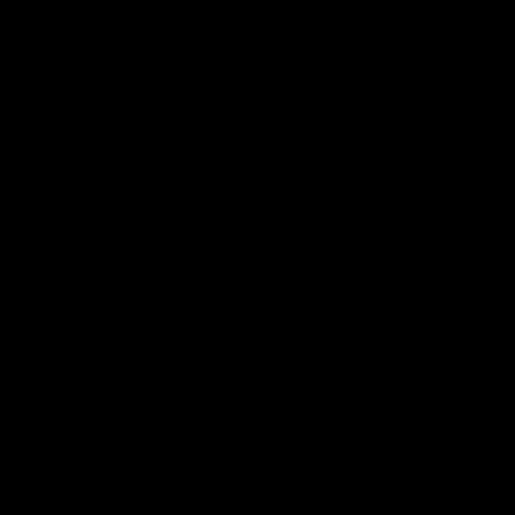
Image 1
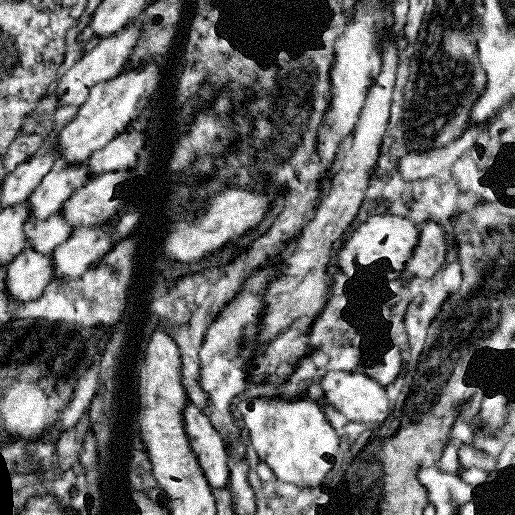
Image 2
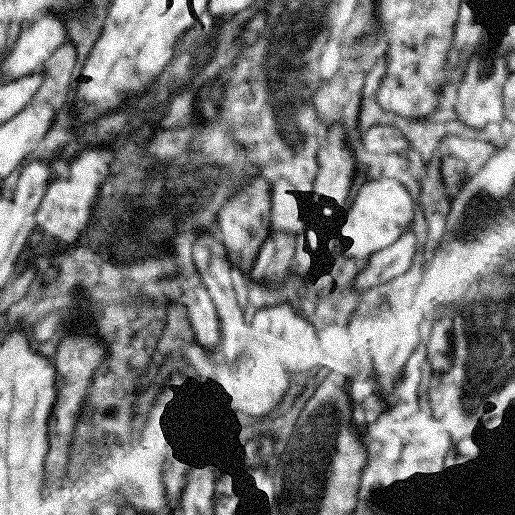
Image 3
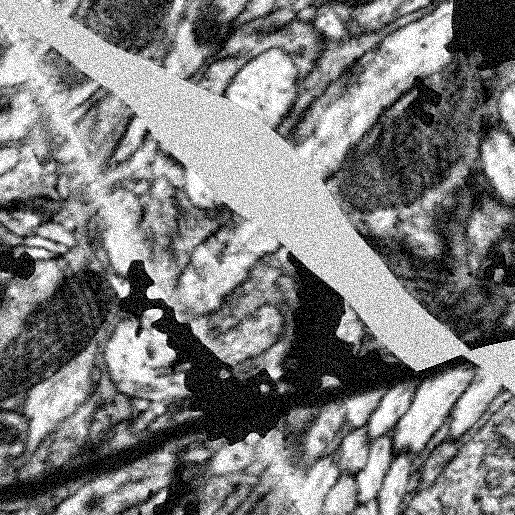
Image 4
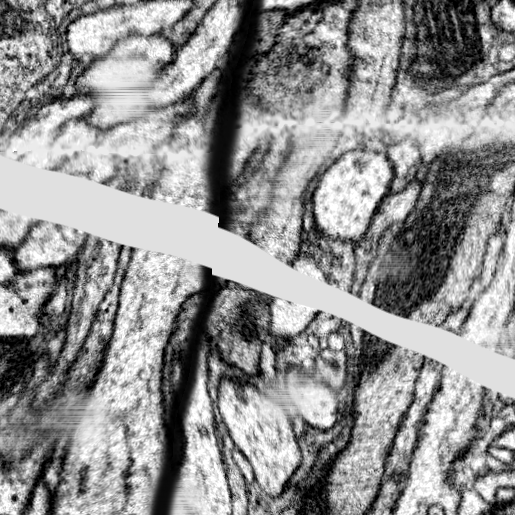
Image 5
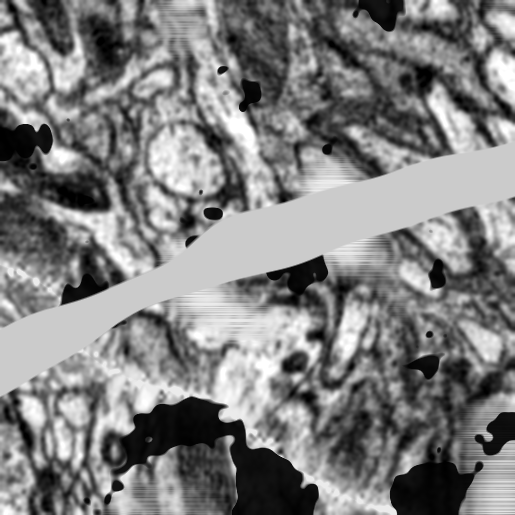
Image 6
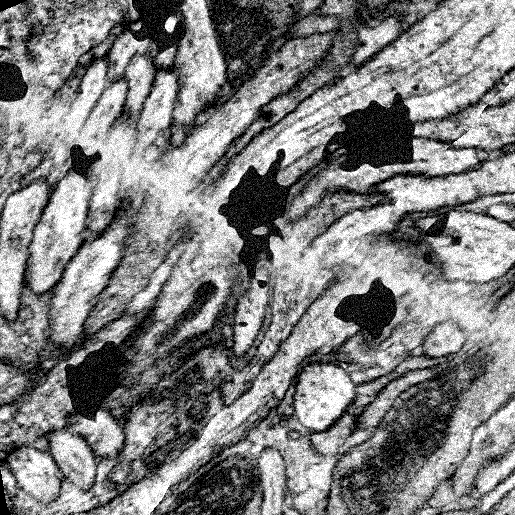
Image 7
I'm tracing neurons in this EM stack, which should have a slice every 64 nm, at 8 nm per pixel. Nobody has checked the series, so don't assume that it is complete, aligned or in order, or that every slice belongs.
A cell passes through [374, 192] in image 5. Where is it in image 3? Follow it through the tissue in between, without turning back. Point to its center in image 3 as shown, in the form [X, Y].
[381, 212]

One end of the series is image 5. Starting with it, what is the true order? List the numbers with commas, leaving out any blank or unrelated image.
5, 7, 2, 4, 6, 3

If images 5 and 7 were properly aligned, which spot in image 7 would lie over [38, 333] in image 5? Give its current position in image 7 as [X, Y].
[224, 69]

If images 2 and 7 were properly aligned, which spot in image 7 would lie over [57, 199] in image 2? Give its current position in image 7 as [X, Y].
[117, 95]

